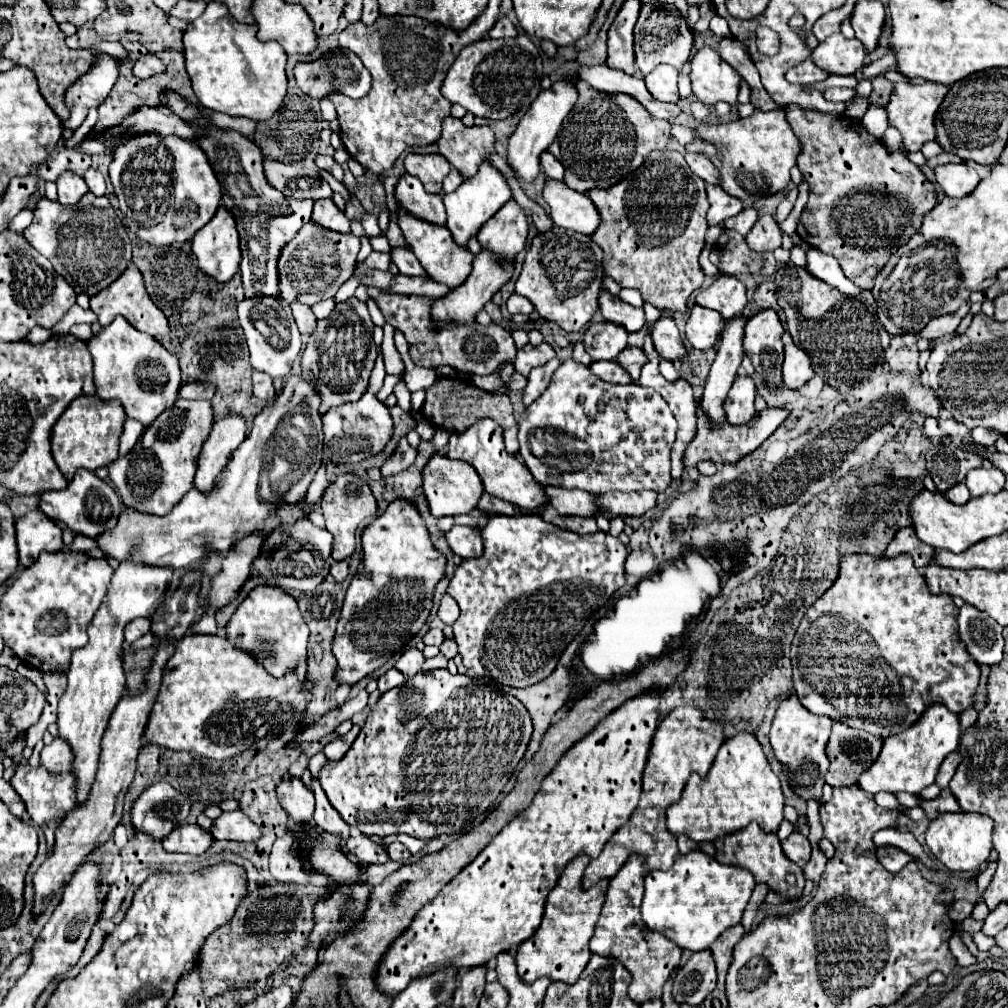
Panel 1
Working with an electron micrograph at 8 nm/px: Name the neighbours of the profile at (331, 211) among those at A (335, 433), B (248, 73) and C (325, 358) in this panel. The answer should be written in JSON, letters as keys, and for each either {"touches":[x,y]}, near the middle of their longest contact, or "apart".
{"A":"apart","B":"apart","C":"apart"}

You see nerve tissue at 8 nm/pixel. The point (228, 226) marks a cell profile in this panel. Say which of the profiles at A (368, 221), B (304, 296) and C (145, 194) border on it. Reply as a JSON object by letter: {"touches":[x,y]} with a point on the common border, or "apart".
{"A":"apart","B":"apart","C":{"touches":[207,222]}}

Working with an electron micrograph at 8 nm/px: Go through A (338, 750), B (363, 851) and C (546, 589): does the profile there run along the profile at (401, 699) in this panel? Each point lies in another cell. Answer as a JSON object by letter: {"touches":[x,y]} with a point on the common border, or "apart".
{"A":{"touches":[347,749]},"B":{"touches":[360,832]},"C":{"touches":[487,678]}}

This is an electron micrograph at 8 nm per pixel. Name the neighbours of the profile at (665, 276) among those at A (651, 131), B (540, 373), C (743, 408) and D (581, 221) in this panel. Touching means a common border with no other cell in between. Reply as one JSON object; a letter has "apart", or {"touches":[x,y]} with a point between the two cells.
{"A":{"touches":[629,173]},"B":"apart","C":"apart","D":{"touches":[597,212]}}

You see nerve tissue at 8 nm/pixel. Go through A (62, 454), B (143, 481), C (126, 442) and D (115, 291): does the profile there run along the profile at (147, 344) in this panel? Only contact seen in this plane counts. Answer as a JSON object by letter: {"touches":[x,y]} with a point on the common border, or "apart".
{"A":{"touches":[114,399]},"B":{"touches":[162,412]},"C":{"touches":[137,420]},"D":{"touches":[132,325]}}

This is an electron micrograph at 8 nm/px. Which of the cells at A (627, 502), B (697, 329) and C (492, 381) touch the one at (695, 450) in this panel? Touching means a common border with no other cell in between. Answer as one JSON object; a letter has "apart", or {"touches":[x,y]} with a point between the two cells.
{"A":"apart","B":"apart","C":"apart"}

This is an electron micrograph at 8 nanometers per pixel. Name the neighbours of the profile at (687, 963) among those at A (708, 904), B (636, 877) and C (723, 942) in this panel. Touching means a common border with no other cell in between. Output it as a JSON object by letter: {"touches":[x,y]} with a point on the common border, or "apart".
{"A":{"touches":[695,951]},"B":{"touches":[680,960]},"C":{"touches":[715,969]}}

